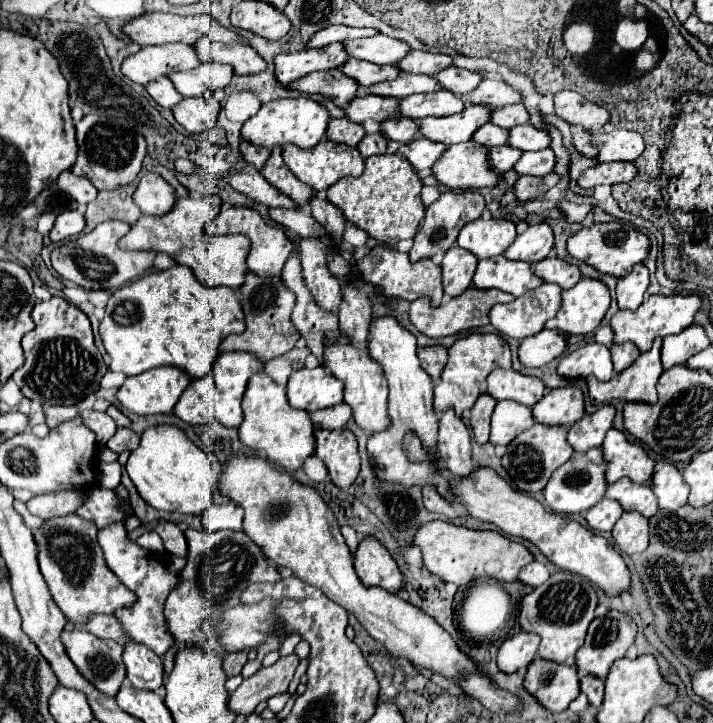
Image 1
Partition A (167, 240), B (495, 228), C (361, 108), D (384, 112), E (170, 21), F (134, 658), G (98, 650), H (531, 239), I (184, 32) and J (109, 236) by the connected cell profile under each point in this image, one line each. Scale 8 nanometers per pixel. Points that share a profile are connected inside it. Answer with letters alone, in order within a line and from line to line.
A
B
C D
E I
F
G
H
J

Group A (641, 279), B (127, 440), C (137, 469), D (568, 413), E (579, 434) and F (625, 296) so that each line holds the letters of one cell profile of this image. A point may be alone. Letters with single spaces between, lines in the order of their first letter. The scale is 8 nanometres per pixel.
A F
B
C
D
E

